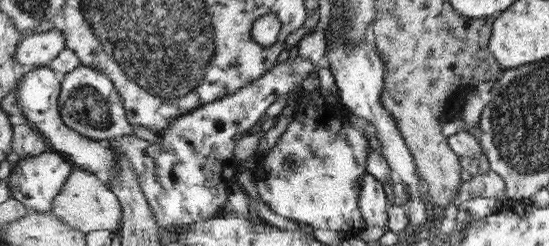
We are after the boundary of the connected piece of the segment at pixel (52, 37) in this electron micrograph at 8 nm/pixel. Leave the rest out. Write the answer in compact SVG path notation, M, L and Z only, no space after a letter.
M54 28L46 32L35 32L34 35L23 39L17 55L23 64L34 68L47 67L67 48L68 42L64 32Z

